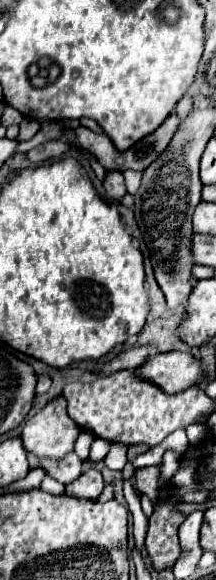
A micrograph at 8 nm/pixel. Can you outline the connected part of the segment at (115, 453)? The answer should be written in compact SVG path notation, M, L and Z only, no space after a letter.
M111 446L109 454L105 456L105 466L111 470L123 470L127 462L127 446Z

